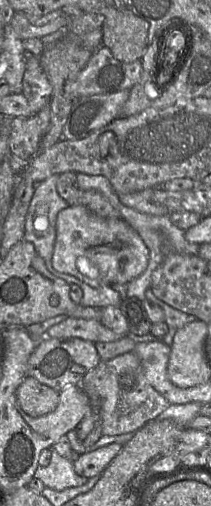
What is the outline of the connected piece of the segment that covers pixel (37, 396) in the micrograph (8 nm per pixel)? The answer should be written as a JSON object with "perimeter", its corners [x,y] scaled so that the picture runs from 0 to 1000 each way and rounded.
{"perimeter":[[[147,743],[81,767],[76,787],[95,806],[156,826],[251,814],[280,798],[280,775]]]}

